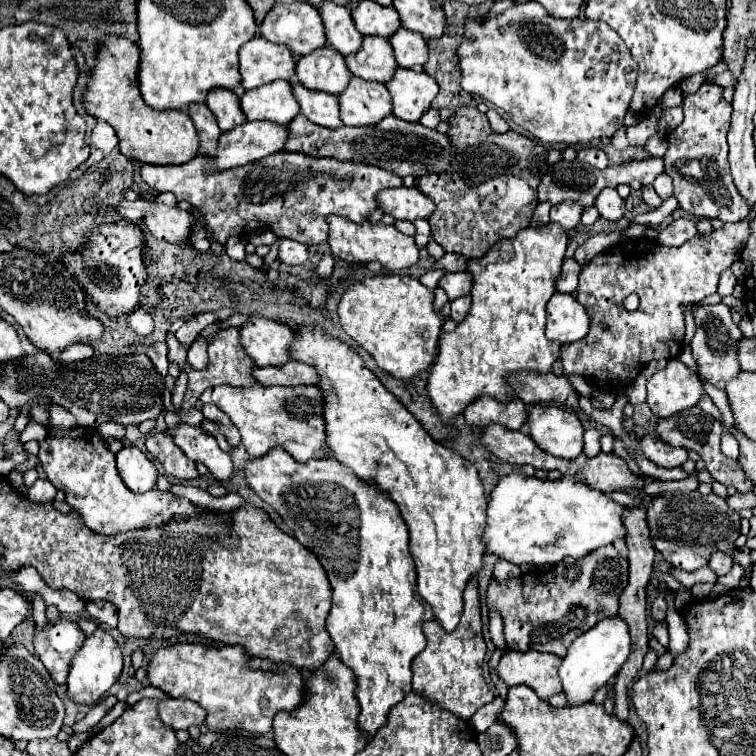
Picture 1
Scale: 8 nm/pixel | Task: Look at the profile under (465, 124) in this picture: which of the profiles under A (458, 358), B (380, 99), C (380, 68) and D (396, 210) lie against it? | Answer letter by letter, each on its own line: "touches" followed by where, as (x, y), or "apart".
A: touches (497, 242)
B: apart
C: apart
D: touches (431, 201)

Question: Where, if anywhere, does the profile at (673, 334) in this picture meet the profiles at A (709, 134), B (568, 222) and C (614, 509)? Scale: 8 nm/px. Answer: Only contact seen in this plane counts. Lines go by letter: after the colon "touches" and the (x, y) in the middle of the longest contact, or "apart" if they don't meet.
A: touches (732, 222)
B: apart
C: apart

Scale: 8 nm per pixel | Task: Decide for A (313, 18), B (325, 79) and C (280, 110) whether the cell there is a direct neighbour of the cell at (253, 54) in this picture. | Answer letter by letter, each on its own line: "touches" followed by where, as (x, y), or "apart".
A: touches (279, 43)
B: touches (295, 69)
C: touches (266, 83)

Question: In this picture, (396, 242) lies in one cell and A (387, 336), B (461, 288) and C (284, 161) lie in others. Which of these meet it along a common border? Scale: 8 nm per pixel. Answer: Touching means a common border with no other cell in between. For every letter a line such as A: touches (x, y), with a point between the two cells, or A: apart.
A: touches (393, 273)
B: apart
C: touches (343, 217)

